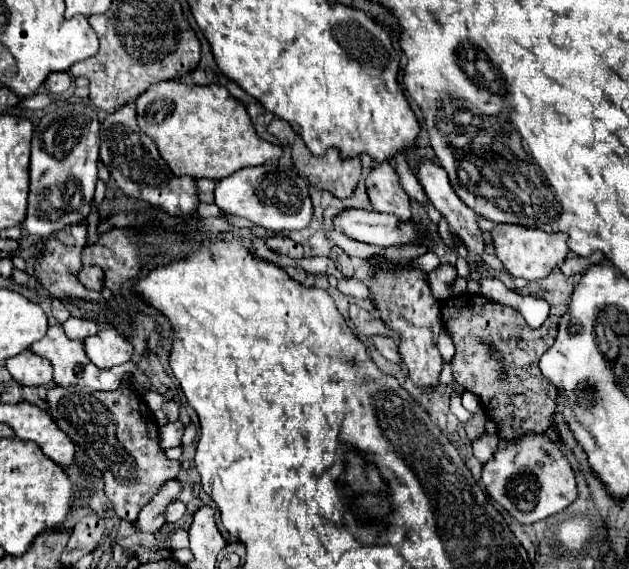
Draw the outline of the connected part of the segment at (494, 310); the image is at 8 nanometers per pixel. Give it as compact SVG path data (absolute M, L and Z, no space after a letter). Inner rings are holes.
M468 293L450 297L442 303L442 321L456 345L456 355L452 359L454 379L462 389L480 397L484 411L500 421L506 439L510 439L510 431L544 433L554 423L558 393L554 385L544 381L538 369L538 359L554 343L558 319L564 311L566 305L552 307L544 325L530 329L516 309L490 301L482 295ZM488 345L494 345L504 355L506 377L500 375L498 361L488 355Z

